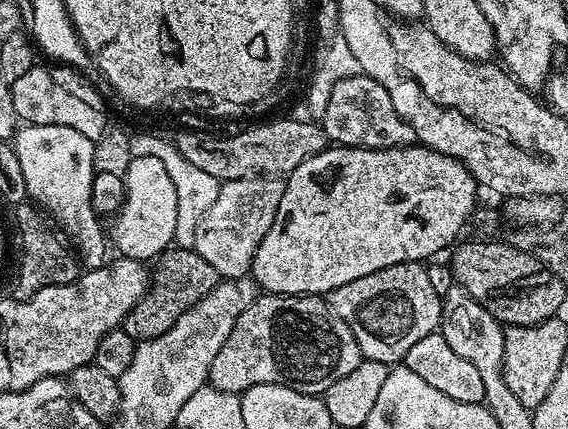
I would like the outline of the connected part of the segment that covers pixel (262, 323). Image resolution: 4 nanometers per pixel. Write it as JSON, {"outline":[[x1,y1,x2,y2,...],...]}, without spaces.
{"outline":[[261,293,239,313,231,337,215,353,207,383,231,395,240,395,255,385,283,385,321,397,335,381,353,372,362,358,355,333,322,296]]}

